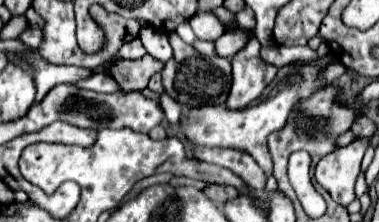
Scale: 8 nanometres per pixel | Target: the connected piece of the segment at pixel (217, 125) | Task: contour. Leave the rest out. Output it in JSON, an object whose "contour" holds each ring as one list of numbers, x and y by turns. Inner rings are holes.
{"contour":[[304,66,304,68,294,68,294,72,302,74,302,80,294,86,288,86,284,90,280,90,274,98,254,104,250,108,244,110,228,110,224,106,202,106,202,108,184,108,182,112,182,128,184,134,188,136,188,140,192,144,200,144,200,146,222,146,222,148,238,148,248,152,266,174,272,174,272,158,268,152,268,144,266,138,270,132,280,130,286,120,288,120,288,112,292,110,292,106,300,100,300,98,308,98,312,94,312,90,318,90,324,86,324,82,320,80,318,72,322,68,314,68,314,66]]}

